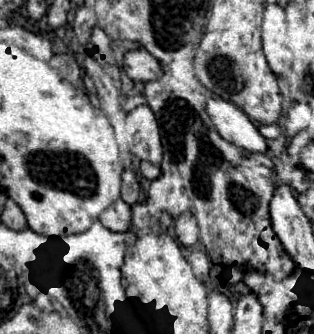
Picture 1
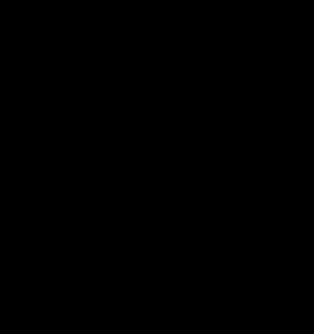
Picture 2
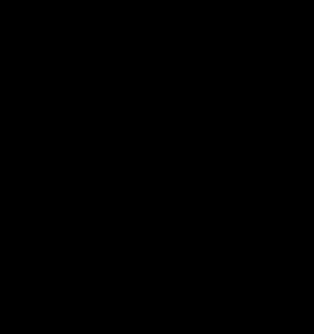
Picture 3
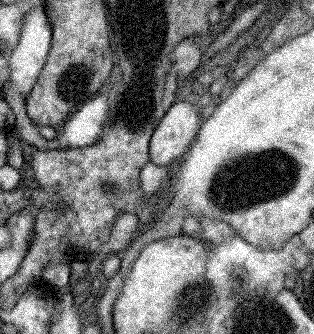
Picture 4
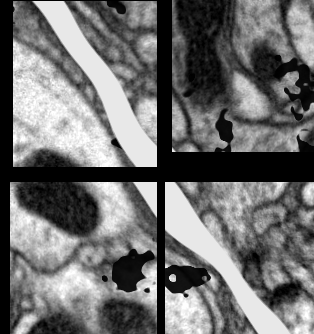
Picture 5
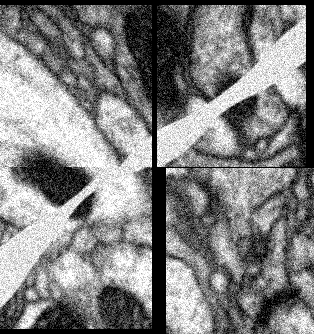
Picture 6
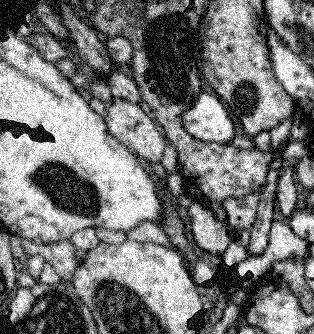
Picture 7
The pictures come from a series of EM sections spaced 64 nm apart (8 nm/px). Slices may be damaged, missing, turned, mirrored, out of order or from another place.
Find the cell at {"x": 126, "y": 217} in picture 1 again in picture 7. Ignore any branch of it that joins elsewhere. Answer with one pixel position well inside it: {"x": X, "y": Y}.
{"x": 87, "y": 240}

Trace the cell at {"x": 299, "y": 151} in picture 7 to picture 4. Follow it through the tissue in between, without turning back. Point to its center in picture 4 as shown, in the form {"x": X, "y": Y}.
{"x": 149, "y": 16}

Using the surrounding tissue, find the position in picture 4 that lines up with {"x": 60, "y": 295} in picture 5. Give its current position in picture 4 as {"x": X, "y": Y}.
{"x": 255, "y": 273}

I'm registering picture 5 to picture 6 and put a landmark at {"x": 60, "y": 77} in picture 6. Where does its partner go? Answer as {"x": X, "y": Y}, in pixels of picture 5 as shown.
{"x": 79, "y": 87}

